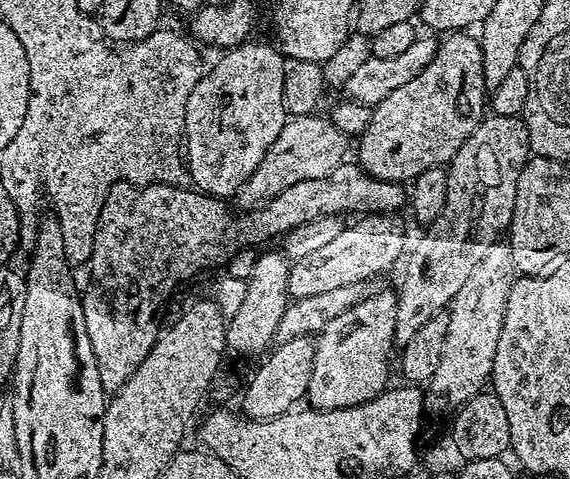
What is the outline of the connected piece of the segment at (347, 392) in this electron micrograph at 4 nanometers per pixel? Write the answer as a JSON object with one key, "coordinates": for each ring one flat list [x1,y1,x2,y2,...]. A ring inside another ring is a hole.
{"coordinates":[[397,291,374,292,359,304,337,313,317,333,312,358,312,378,305,399,319,412,360,406,386,391,390,376,390,348,396,328]]}

